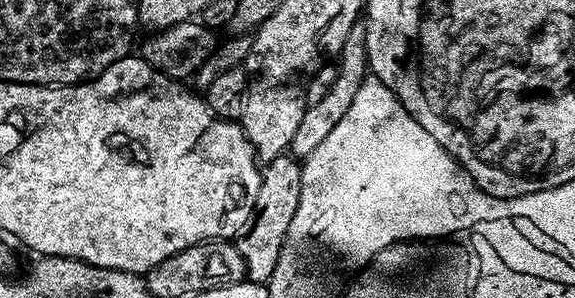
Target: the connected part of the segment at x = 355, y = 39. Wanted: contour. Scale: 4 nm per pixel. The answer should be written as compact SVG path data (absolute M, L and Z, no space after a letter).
M360 23L353 27L353 31L349 31L349 39L345 39L345 43L341 47L337 58L335 78L329 91L325 91L321 103L308 105L301 124L297 126L297 135L293 135L291 140L289 150L291 156L306 159L313 151L317 151L317 146L324 141L325 135L331 134L333 127L337 127L337 123L341 123L341 119L345 119L345 111L349 111L353 99L357 99L357 91L362 87L364 81L368 80L368 77L367 27L366 24Z

